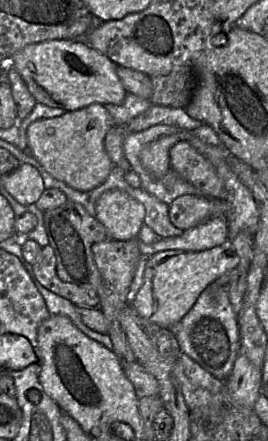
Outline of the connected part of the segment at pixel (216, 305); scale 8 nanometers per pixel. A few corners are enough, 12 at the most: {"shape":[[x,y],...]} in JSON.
{"shape":[[211,283],[174,326],[181,352],[206,368],[191,331],[203,318],[225,329],[239,353],[238,314],[227,287]]}

